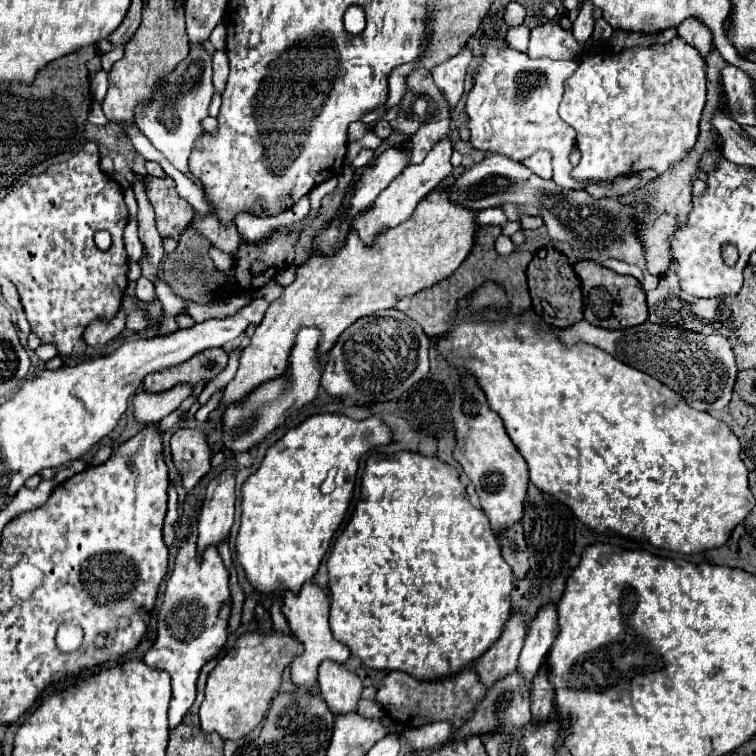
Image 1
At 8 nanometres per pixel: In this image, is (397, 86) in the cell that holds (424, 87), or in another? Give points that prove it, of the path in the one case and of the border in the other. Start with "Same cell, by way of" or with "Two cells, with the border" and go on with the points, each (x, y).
Two cells, with the border (399, 104), (407, 90), (407, 75), (414, 70)

